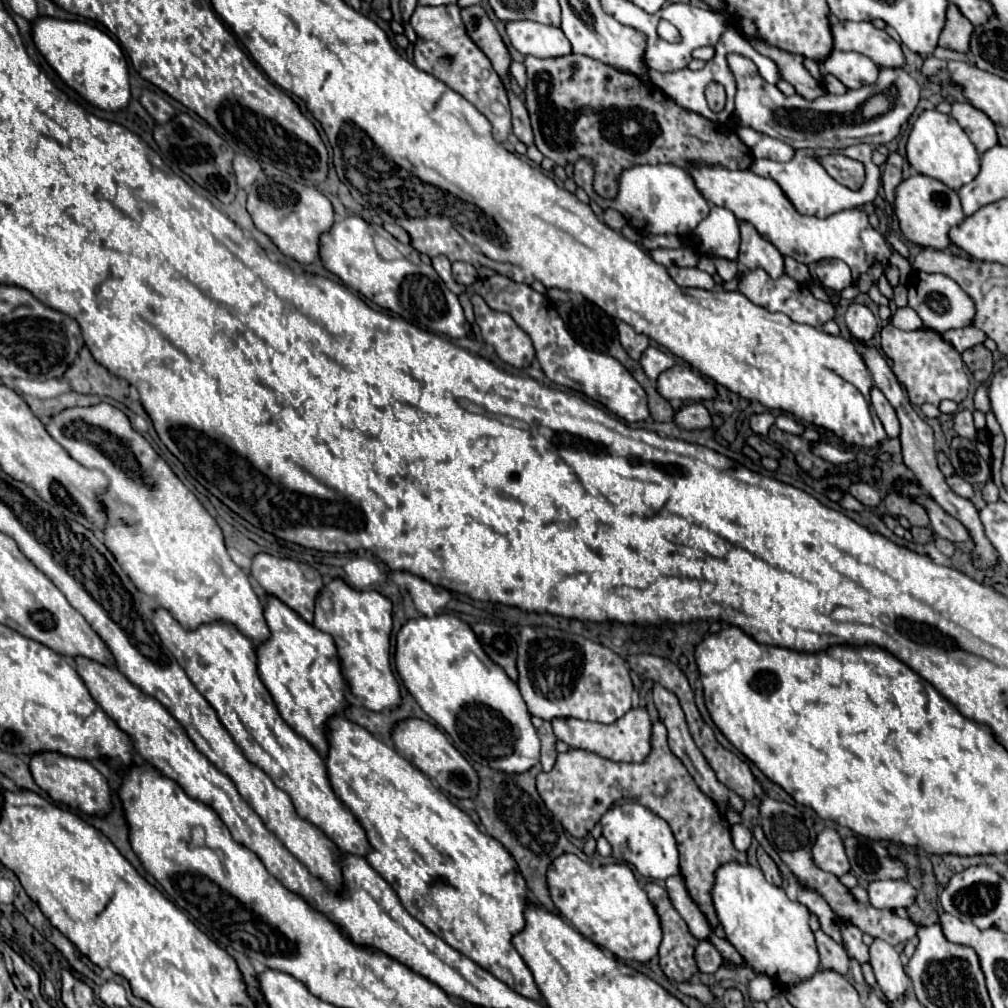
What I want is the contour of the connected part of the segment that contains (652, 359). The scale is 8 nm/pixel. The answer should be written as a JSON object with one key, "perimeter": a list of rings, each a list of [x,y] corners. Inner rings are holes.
{"perimeter":[[[648,347],[640,357],[640,365],[642,365],[644,373],[654,381],[662,371],[666,371],[674,365],[674,357],[658,347]]]}

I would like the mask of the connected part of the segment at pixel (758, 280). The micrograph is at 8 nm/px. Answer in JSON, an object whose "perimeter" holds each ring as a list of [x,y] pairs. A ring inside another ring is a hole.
{"perimeter":[[[740,269],[740,287],[738,287],[752,303],[768,309],[768,311],[782,311],[786,313],[792,321],[796,323],[806,323],[806,325],[812,325],[812,327],[820,327],[822,323],[826,323],[828,319],[834,317],[834,307],[832,303],[826,303],[826,301],[818,301],[814,299],[814,295],[810,293],[808,285],[802,285],[802,283],[796,283],[794,279],[790,279],[788,275],[782,275],[778,279],[770,279],[766,275],[766,271],[758,269],[758,271],[746,271],[746,269]]]}

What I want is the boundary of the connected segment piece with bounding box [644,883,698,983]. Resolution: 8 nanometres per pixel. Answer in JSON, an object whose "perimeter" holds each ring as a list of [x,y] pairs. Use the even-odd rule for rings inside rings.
{"perimeter":[[[646,883],[644,885],[650,903],[654,905],[656,913],[660,915],[660,925],[662,925],[662,943],[658,947],[658,957],[660,957],[660,969],[664,971],[664,975],[668,979],[674,979],[674,983],[682,983],[686,979],[690,979],[694,973],[698,973],[696,961],[694,961],[694,949],[698,945],[698,939],[690,933],[686,921],[680,917],[680,913],[674,909],[674,905],[668,899],[668,893],[664,887],[660,887],[658,883]]]}

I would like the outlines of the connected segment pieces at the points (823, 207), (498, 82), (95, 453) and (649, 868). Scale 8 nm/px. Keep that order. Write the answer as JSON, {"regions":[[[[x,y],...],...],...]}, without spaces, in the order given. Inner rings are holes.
{"regions":[[[[860,143],[860,145],[854,145],[854,147],[842,149],[842,153],[850,159],[862,161],[864,167],[866,167],[866,181],[858,191],[852,191],[852,189],[848,189],[848,187],[844,187],[844,185],[830,179],[830,175],[826,173],[826,169],[818,161],[818,157],[828,155],[826,149],[800,149],[800,151],[794,153],[794,159],[788,161],[788,163],[776,163],[776,161],[770,161],[770,159],[754,159],[752,165],[750,165],[750,171],[760,175],[760,177],[774,179],[798,213],[826,219],[826,217],[830,217],[838,211],[856,209],[860,205],[866,205],[870,201],[874,201],[874,197],[878,193],[878,187],[880,187],[880,169],[872,163],[872,145]]],[[[418,5],[410,23],[418,35],[414,43],[414,65],[420,71],[426,71],[448,85],[452,91],[460,93],[466,101],[470,101],[494,127],[494,139],[506,141],[512,133],[510,121],[510,105],[506,105],[506,89],[498,73],[492,69],[490,59],[478,49],[478,45],[466,33],[462,23],[458,5]],[[494,107],[504,107],[502,113],[494,111]]],[[[98,403],[98,405],[90,405],[90,407],[68,407],[68,409],[64,409],[64,411],[56,413],[56,415],[52,415],[52,417],[50,417],[50,423],[46,423],[44,427],[46,427],[46,431],[50,433],[50,437],[52,437],[54,441],[58,441],[58,443],[68,451],[68,455],[72,455],[72,459],[76,459],[76,461],[78,461],[80,465],[84,465],[86,469],[100,469],[100,471],[104,471],[104,475],[108,477],[108,487],[106,487],[104,501],[102,501],[104,507],[106,507],[106,511],[108,511],[108,523],[106,523],[106,529],[104,529],[104,543],[106,543],[106,547],[112,551],[112,555],[118,559],[120,567],[122,567],[122,569],[126,567],[126,575],[130,575],[130,579],[134,581],[134,585],[136,585],[142,593],[150,595],[150,597],[158,603],[158,607],[170,611],[170,615],[172,615],[182,627],[186,627],[186,629],[194,629],[194,627],[198,627],[198,625],[202,625],[202,623],[212,623],[212,621],[228,621],[228,623],[236,625],[236,629],[242,631],[242,633],[244,633],[248,639],[252,639],[254,643],[262,643],[262,641],[266,641],[266,639],[270,637],[270,631],[268,631],[266,621],[264,621],[264,607],[262,607],[258,595],[254,593],[254,589],[252,589],[252,585],[250,585],[250,581],[248,581],[248,575],[230,559],[230,555],[228,555],[228,551],[226,551],[226,545],[224,545],[224,539],[222,539],[222,529],[218,527],[218,523],[214,521],[214,517],[202,507],[202,503],[196,499],[196,495],[174,475],[174,471],[168,467],[168,463],[152,449],[152,445],[150,445],[138,431],[132,429],[130,419],[128,419],[120,409],[112,407],[110,403]]],[[[630,801],[616,805],[600,819],[600,825],[602,825],[602,835],[612,845],[612,857],[616,861],[632,865],[642,877],[664,881],[680,873],[678,847],[670,825],[662,817],[646,809],[644,805],[630,803]]]]}

